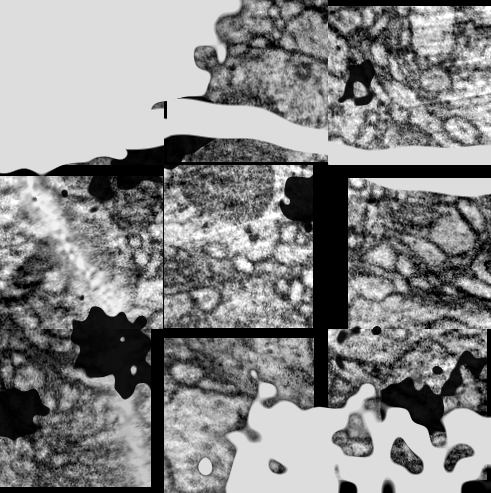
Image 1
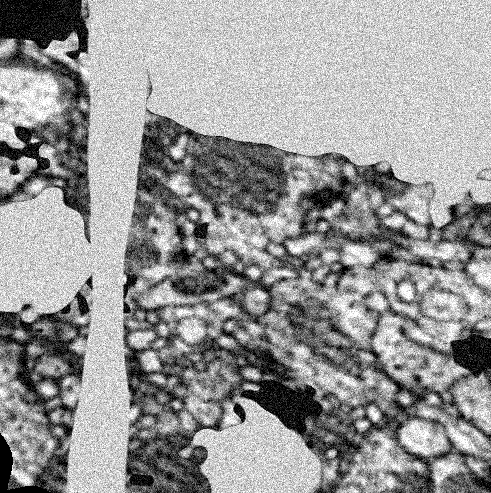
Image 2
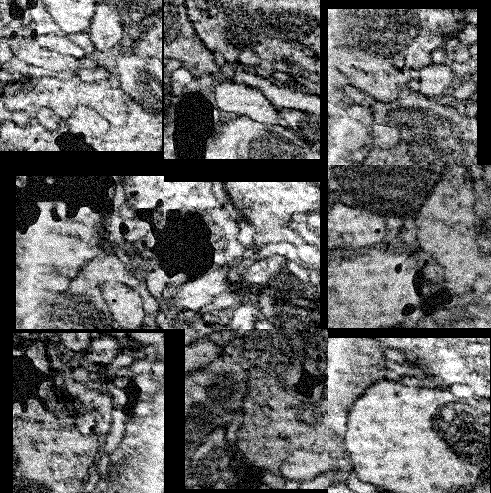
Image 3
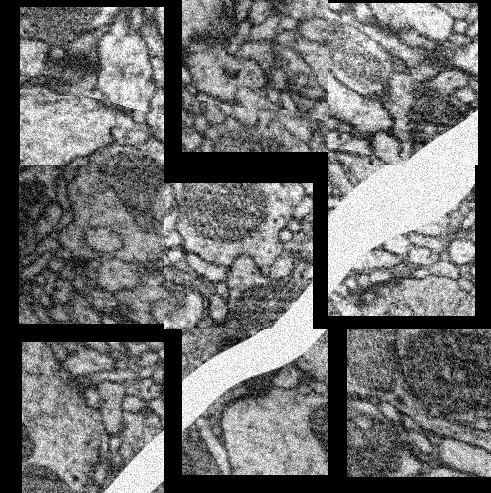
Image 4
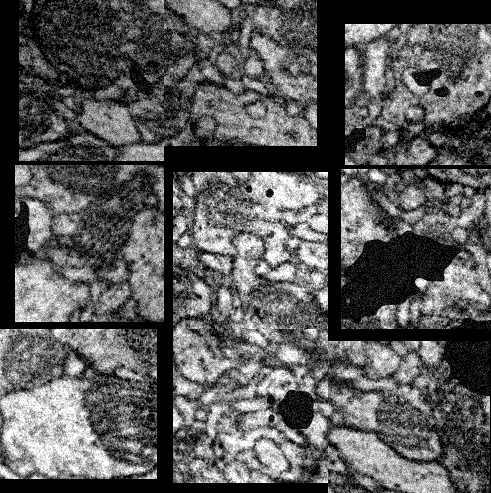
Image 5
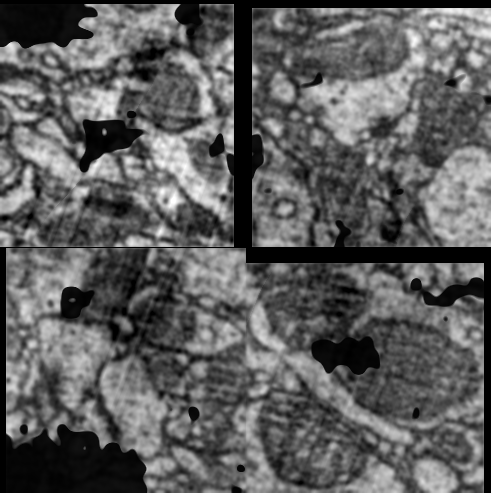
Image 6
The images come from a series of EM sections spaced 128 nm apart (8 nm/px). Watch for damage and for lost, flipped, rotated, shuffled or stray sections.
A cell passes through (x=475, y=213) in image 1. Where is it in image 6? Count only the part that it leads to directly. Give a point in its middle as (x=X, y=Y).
(x=418, y=273)

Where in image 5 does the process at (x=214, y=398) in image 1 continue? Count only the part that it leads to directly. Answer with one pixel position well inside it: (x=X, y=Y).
(x=105, y=427)

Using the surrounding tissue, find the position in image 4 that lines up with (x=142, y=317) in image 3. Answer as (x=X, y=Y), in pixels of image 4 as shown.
(x=322, y=130)

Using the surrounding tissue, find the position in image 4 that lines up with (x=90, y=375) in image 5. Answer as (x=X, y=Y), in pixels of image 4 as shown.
(x=315, y=395)

